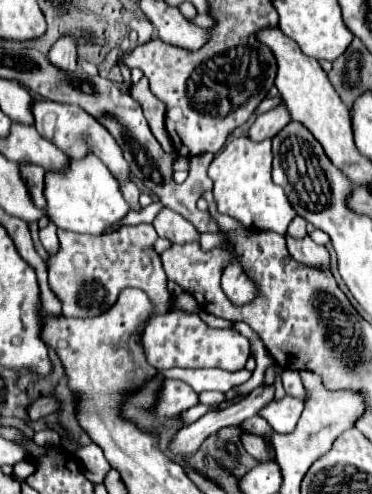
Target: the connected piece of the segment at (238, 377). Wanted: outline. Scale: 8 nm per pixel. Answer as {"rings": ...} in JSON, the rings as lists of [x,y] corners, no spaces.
{"rings":[[[170,369],[160,371],[168,379],[180,379],[190,387],[196,387],[196,393],[202,391],[230,391],[242,383],[246,383],[252,373],[248,369],[240,371],[222,371],[222,369]]]}

